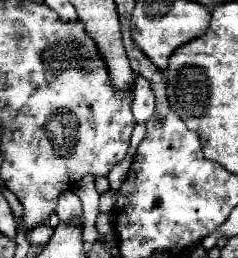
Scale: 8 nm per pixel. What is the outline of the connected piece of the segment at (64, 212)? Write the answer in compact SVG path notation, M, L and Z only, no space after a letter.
M62 192L58 198L58 208L56 214L60 216L60 220L70 220L70 218L82 218L82 204L80 198L74 192Z

